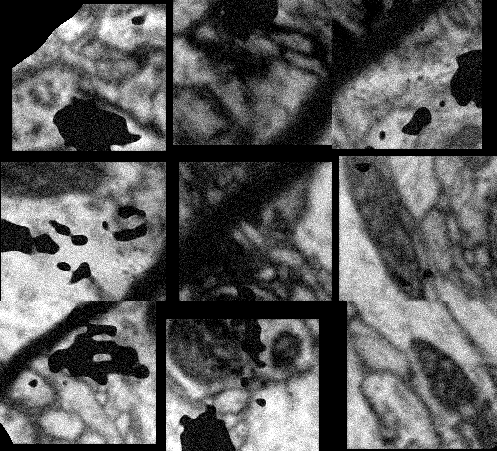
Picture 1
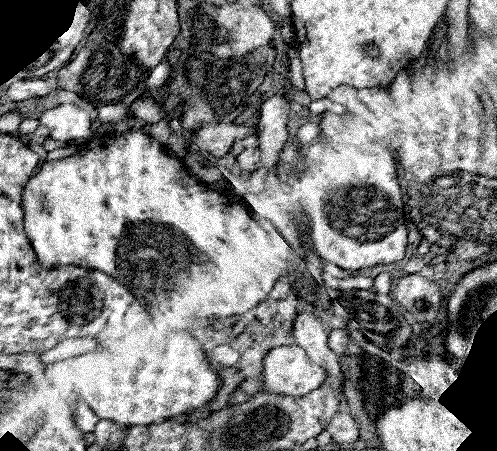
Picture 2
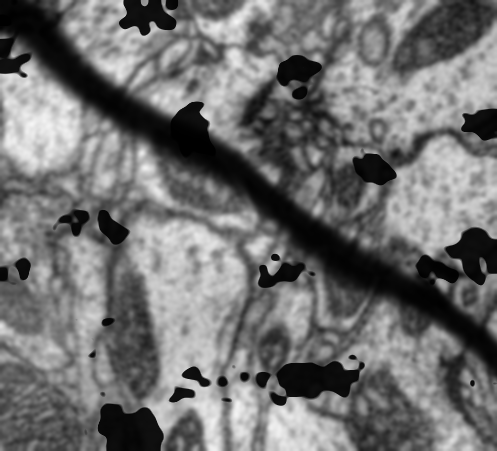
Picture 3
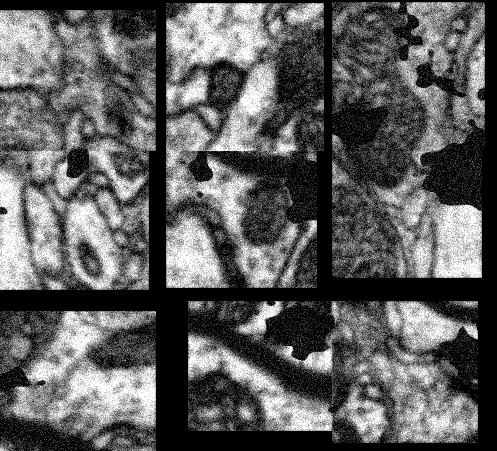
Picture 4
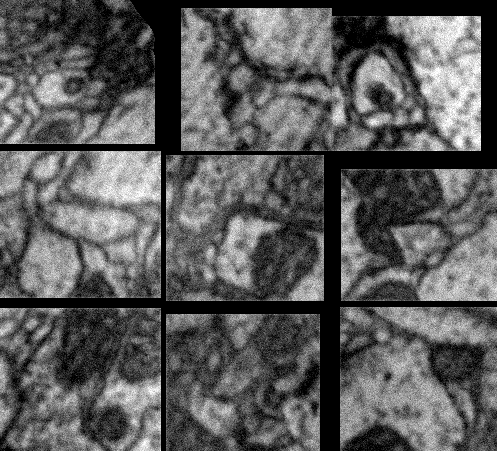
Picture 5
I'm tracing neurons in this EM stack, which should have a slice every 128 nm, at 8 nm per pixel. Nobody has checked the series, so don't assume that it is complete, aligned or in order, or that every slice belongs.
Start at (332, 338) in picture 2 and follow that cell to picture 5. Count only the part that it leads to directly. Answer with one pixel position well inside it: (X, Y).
(48, 165)

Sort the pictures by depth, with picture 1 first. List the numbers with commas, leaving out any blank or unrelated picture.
1, 3, 4, 5, 2

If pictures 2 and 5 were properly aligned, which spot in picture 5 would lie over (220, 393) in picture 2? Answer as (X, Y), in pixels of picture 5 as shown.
(36, 337)

